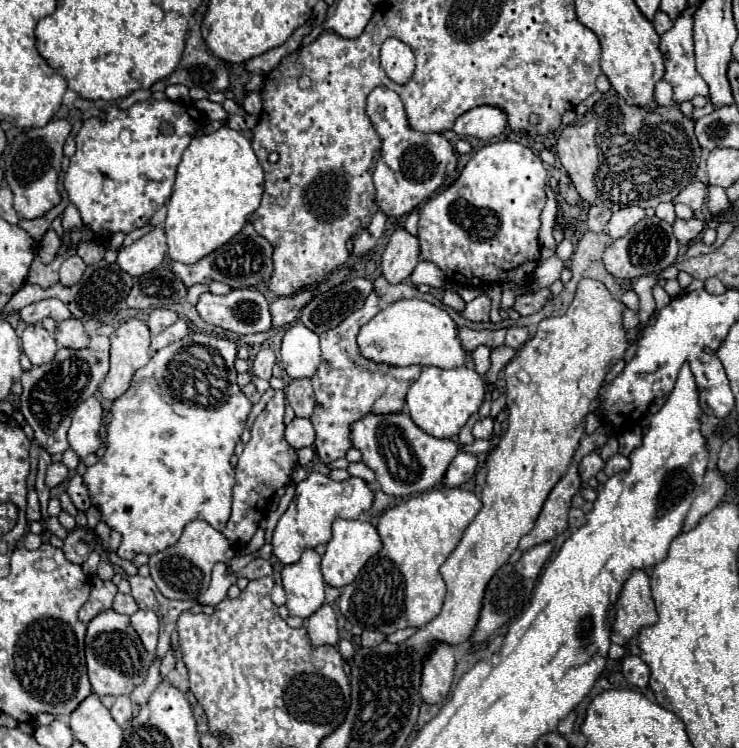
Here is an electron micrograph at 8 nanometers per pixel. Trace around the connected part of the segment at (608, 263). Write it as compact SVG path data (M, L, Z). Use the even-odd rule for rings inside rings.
M656 216L640 220L626 236L614 240L604 252L604 266L614 278L634 280L640 276L660 276L662 270L674 264L678 256L678 240L672 232L672 226Z

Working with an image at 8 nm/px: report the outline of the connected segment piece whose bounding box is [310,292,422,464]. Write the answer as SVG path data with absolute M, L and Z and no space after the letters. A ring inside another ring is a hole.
M372 292L366 304L352 312L340 326L320 334L322 344L322 364L318 372L312 376L316 406L310 416L314 430L316 430L316 454L322 464L330 464L338 458L344 458L346 452L352 448L352 424L362 420L364 416L372 414L398 414L404 408L404 398L412 382L420 376L420 366L406 366L406 368L392 368L392 366L376 366L362 358L356 336L362 324L374 318L380 310L380 298Z

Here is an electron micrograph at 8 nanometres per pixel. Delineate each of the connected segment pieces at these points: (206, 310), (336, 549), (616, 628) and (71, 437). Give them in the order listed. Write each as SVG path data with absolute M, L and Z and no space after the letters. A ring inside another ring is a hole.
M256 288L232 290L226 296L204 294L196 304L204 322L236 334L258 334L272 328L270 304Z
M338 518L332 524L332 540L326 546L326 554L322 556L322 574L326 584L342 588L354 582L358 572L364 568L364 564L382 550L382 540L378 536L376 526L362 520L344 520Z
M634 570L632 576L624 582L614 612L616 620L612 624L610 640L618 646L624 646L632 636L640 632L642 626L656 622L650 596L650 580L644 570Z
M90 396L76 408L72 426L68 430L68 444L80 458L94 454L100 448L100 426L102 406L96 396Z

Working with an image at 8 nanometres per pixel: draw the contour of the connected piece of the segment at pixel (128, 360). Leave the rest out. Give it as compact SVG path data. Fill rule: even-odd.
M130 318L110 334L110 342L110 372L98 392L106 400L116 400L130 388L134 372L150 360L150 330L144 322Z

